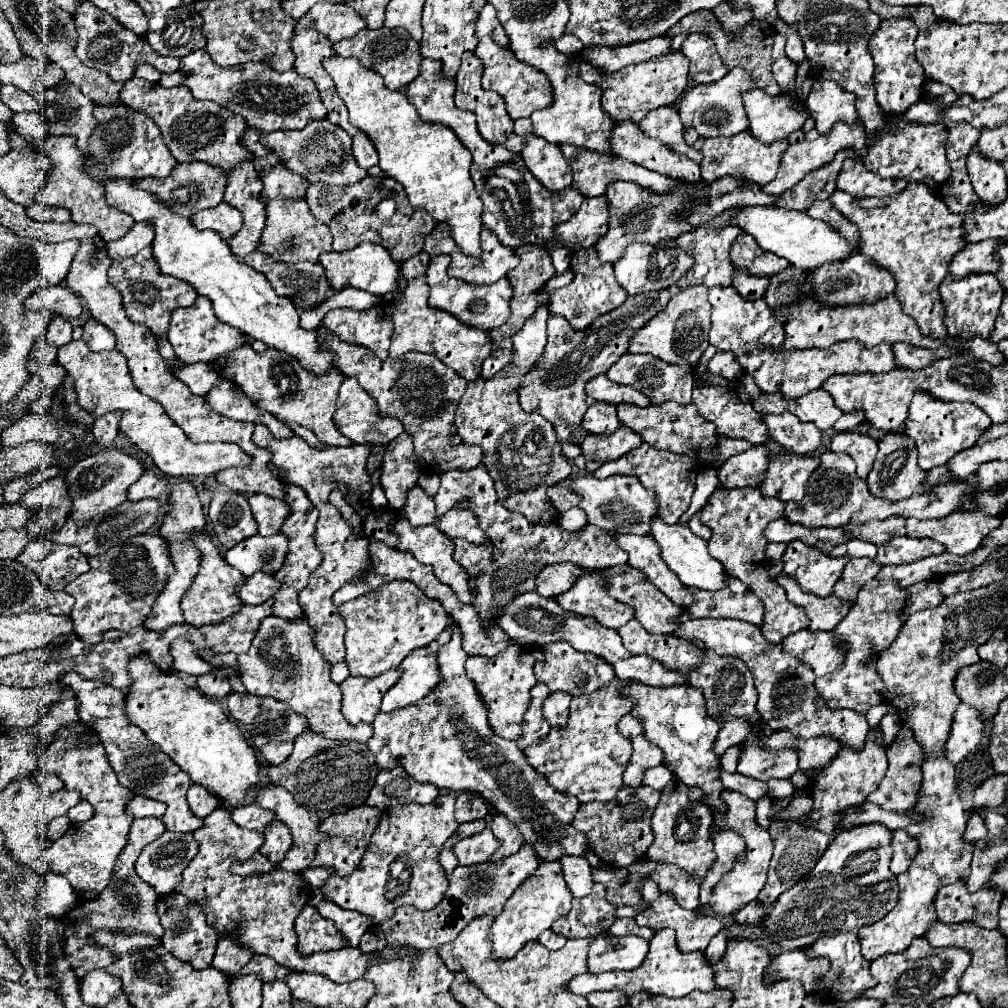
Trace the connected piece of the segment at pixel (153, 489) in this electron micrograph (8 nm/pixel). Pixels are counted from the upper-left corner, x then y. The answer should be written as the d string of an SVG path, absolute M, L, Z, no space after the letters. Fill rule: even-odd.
M146 471L140 481L136 481L130 489L128 489L128 499L140 501L140 499L152 499L152 497L160 497L168 487L168 481L160 475L156 475L154 471Z

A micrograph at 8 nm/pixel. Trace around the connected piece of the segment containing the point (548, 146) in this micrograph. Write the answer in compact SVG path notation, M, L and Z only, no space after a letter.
M526 135L524 151L520 153L532 175L550 191L562 191L572 185L572 169L560 147L536 135Z

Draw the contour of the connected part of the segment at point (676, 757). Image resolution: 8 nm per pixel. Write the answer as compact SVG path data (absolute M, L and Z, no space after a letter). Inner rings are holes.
M628 683L622 693L626 697L636 699L636 707L632 711L634 717L644 719L646 739L656 743L664 751L664 765L688 787L698 787L704 797L702 801L710 805L714 811L724 813L726 805L720 799L722 783L720 783L720 757L712 751L712 743L720 731L720 723L716 723L706 713L706 699L696 687L648 687L644 683Z

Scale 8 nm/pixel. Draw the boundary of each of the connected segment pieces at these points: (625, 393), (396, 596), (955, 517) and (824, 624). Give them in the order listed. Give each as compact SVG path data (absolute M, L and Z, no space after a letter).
M598 375L596 379L590 379L586 387L586 395L596 401L606 401L612 405L620 405L620 403L632 403L638 407L650 405L650 399L644 393L636 391L634 387L616 385L606 375Z
M392 581L380 585L368 595L360 595L338 607L346 621L346 663L350 675L376 677L392 667L398 667L404 657L432 643L450 623L450 615L436 601L426 597L412 581Z
M956 511L942 519L908 519L908 537L928 537L946 547L954 555L970 555L980 549L982 539L1000 527L1000 517L988 517L984 513Z
M778 573L776 581L786 589L788 599L792 603L806 609L806 615L810 617L810 627L808 627L810 631L832 631L848 615L848 609L854 605L852 601L842 601L834 595L830 597L808 595L802 591L796 579L788 579L782 573Z

